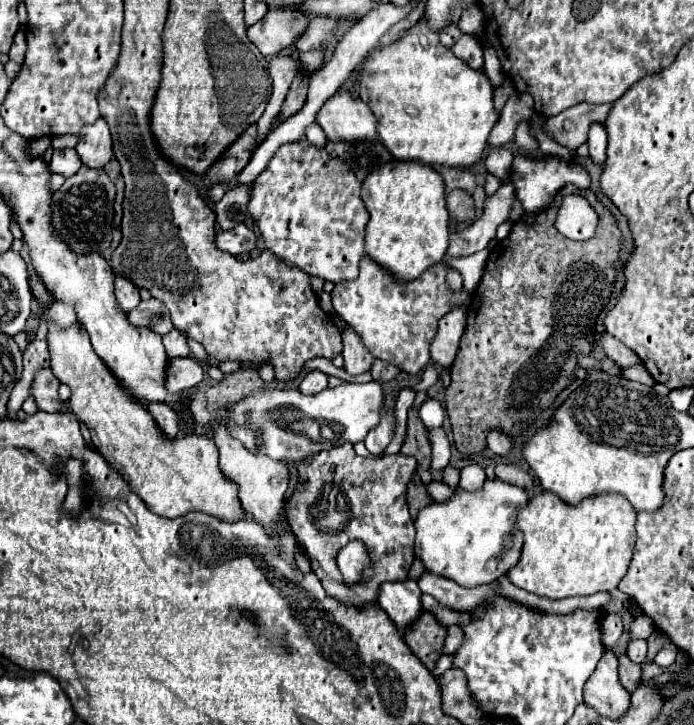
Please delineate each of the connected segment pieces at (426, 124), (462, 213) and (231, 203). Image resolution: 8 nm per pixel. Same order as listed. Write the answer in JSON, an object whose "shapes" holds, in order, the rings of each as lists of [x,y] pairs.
{"shapes":[[[[420,19],[408,33],[392,41],[366,57],[356,77],[360,99],[368,103],[378,119],[378,137],[384,147],[402,161],[422,161],[426,165],[450,165],[470,167],[474,165],[486,147],[486,139],[492,127],[498,123],[498,115],[492,103],[492,85],[482,71],[470,69],[456,59],[450,47],[444,47],[436,31],[426,27],[426,19]]],[[[454,189],[448,195],[448,211],[456,221],[462,221],[462,223],[470,221],[474,219],[474,199],[470,197],[470,193]]],[[[250,185],[234,187],[216,203],[216,221],[220,229],[234,229],[238,223],[246,221],[246,203],[250,197]]]]}

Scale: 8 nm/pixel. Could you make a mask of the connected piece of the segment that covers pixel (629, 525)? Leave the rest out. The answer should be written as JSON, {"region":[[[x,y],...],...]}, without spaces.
{"region":[[[542,491],[518,513],[524,547],[518,565],[508,571],[508,577],[514,585],[548,599],[612,591],[626,575],[632,559],[634,525],[636,511],[622,495],[594,495],[578,505],[568,505],[558,495]]]}

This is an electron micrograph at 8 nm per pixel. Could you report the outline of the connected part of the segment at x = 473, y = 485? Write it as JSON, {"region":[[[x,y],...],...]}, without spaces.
{"region":[[[468,465],[460,471],[458,487],[466,489],[466,491],[476,491],[484,483],[484,479],[486,479],[486,475],[484,475],[484,469],[480,465]]]}

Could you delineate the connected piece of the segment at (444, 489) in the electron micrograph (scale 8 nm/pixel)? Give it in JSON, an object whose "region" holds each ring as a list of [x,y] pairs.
{"region":[[[438,481],[438,483],[428,483],[426,485],[426,491],[428,491],[428,495],[434,499],[434,501],[444,501],[444,499],[448,499],[452,493],[454,493],[454,489],[450,489],[448,485],[444,485],[442,481]]]}

